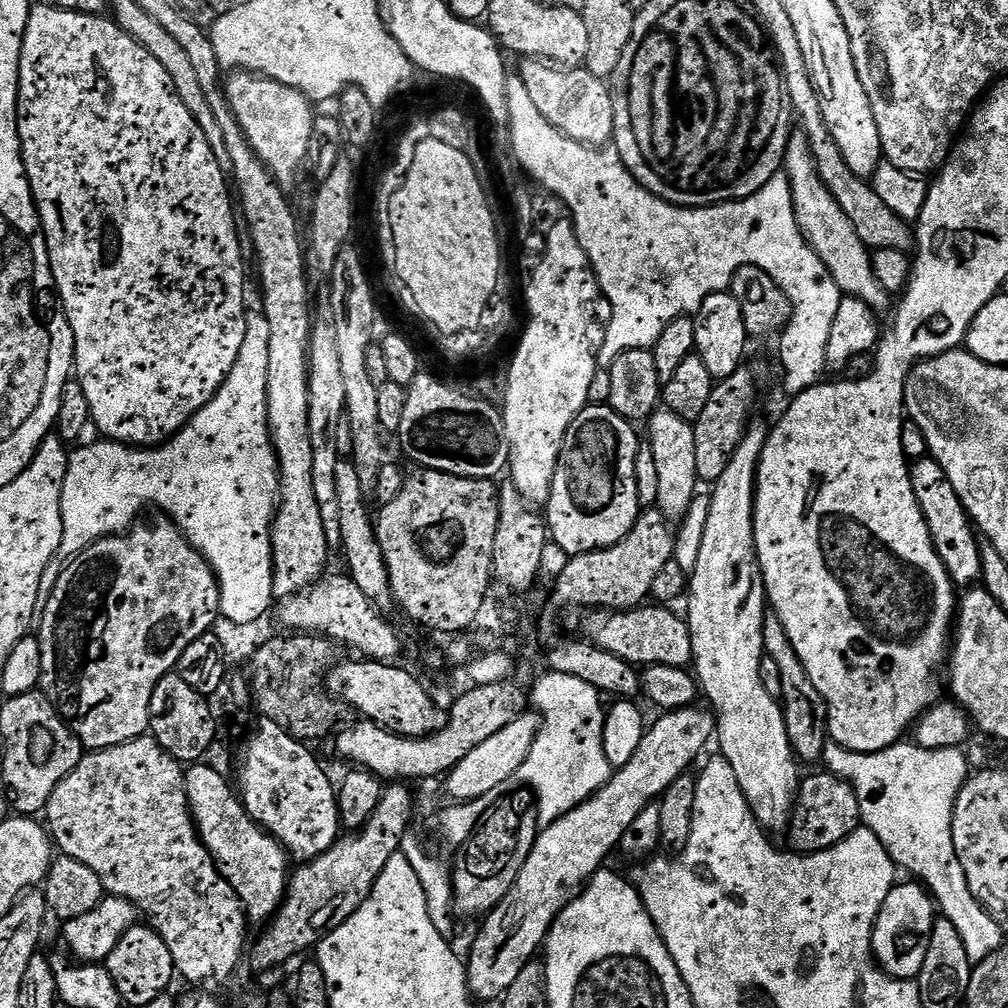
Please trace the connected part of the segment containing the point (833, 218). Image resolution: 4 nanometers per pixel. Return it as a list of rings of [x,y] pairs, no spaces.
[[[799,130],[793,131],[788,137],[788,149],[784,151],[782,172],[790,182],[794,214],[804,241],[810,245],[814,254],[818,254],[818,258],[822,258],[826,270],[830,272],[830,278],[838,282],[841,293],[866,302],[866,306],[874,310],[886,307],[890,303],[890,297],[886,290],[882,290],[878,278],[874,278],[872,252],[862,242],[862,238],[858,238],[850,218],[846,218],[834,194],[826,190],[808,149],[808,138]]]

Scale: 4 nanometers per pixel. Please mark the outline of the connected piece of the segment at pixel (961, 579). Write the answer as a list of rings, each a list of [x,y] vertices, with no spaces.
[[[931,458],[918,460],[911,465],[910,482],[914,486],[914,498],[918,498],[918,506],[926,518],[934,550],[938,550],[938,558],[942,558],[942,566],[946,566],[953,585],[960,590],[979,585],[983,572],[978,532],[962,506],[954,485],[950,483],[950,478],[946,478],[946,470],[942,470],[940,463]]]

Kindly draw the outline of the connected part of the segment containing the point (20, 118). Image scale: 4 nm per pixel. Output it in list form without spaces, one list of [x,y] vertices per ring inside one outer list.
[[[53,6],[53,8],[33,7],[32,11],[28,13],[28,25],[20,55],[20,98],[16,102],[16,119],[20,126],[20,152],[24,155],[24,173],[28,176],[28,184],[32,188],[32,199],[36,201],[36,211],[40,213],[40,226],[44,238],[48,242],[48,257],[52,267],[54,287],[66,318],[70,322],[70,330],[74,334],[76,343],[74,372],[82,386],[82,394],[86,394],[86,402],[90,402],[91,421],[97,424],[99,435],[105,440],[115,440],[118,444],[133,446],[159,446],[171,440],[180,429],[185,428],[192,416],[198,414],[198,410],[202,410],[202,406],[206,406],[216,397],[216,392],[226,382],[234,362],[238,362],[238,354],[242,350],[242,342],[246,338],[248,312],[246,307],[244,308],[244,256],[240,253],[240,236],[236,233],[236,220],[232,217],[234,200],[230,195],[230,184],[229,181],[228,184],[224,181],[225,169],[221,168],[214,158],[214,150],[210,146],[210,142],[206,142],[206,134],[202,134],[202,130],[198,126],[198,122],[194,122],[190,110],[186,110],[186,106],[182,106],[182,98],[178,98],[170,74],[166,74],[165,68],[141,44],[134,42],[134,38],[130,38],[130,34],[122,31],[115,20],[104,16],[65,12],[59,6]]]

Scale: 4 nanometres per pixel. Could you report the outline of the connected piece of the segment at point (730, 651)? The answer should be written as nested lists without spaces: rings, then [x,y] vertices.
[[[749,423],[722,478],[718,478],[711,489],[705,534],[687,587],[686,621],[693,643],[690,664],[703,695],[708,695],[712,703],[710,708],[716,717],[715,739],[718,744],[720,740],[719,755],[734,766],[734,778],[738,778],[738,786],[742,786],[742,794],[754,818],[761,828],[772,833],[783,828],[785,831],[791,825],[802,771],[786,734],[781,701],[762,686],[760,667],[765,655],[762,626],[766,593],[756,560],[754,514],[756,468],[769,429],[756,423]]]

